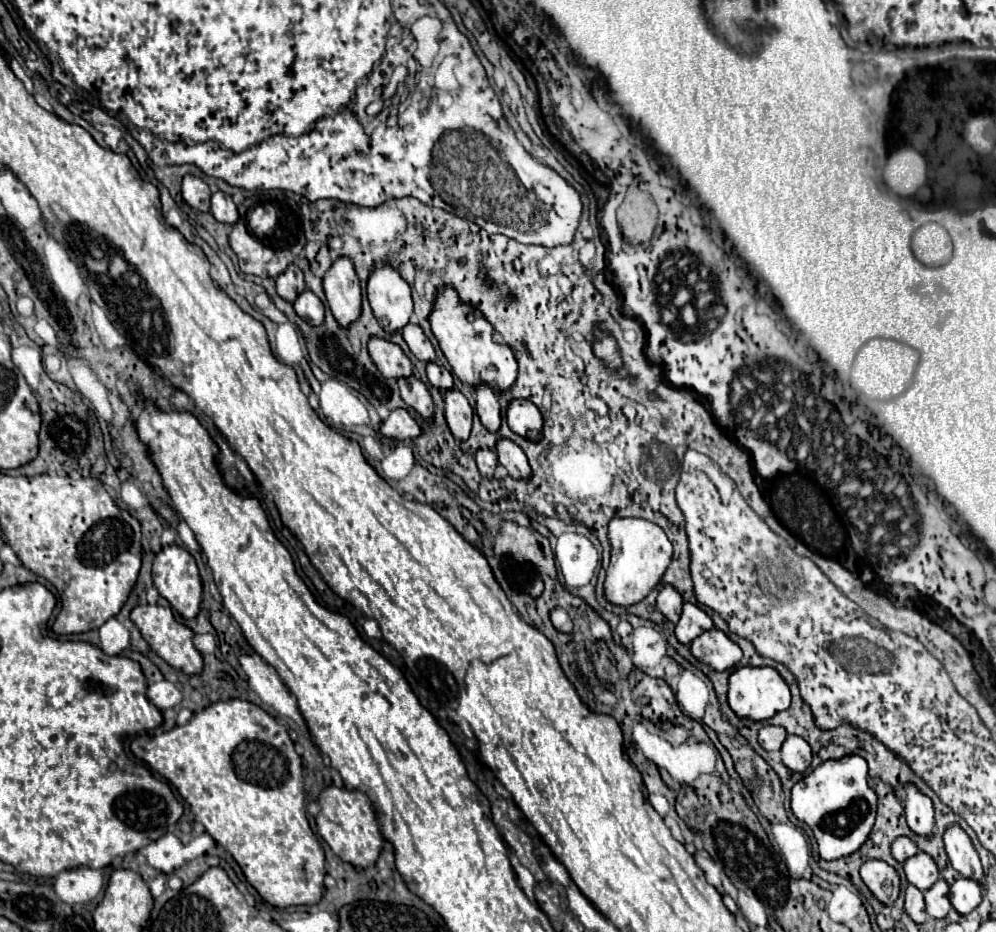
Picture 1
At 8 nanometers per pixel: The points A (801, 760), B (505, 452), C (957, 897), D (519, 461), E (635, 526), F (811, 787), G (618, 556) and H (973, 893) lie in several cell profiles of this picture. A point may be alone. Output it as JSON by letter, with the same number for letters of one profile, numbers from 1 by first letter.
{"A":1,"B":2,"C":3,"D":2,"E":4,"F":5,"G":4,"H":3}

